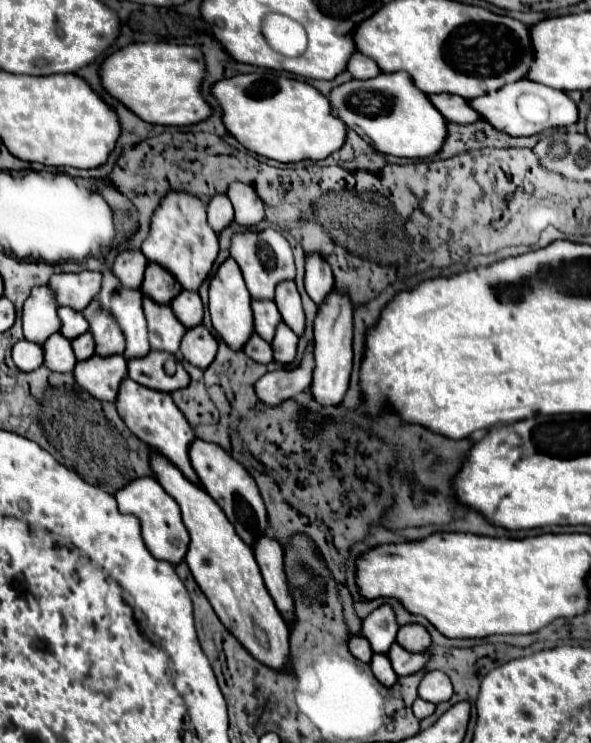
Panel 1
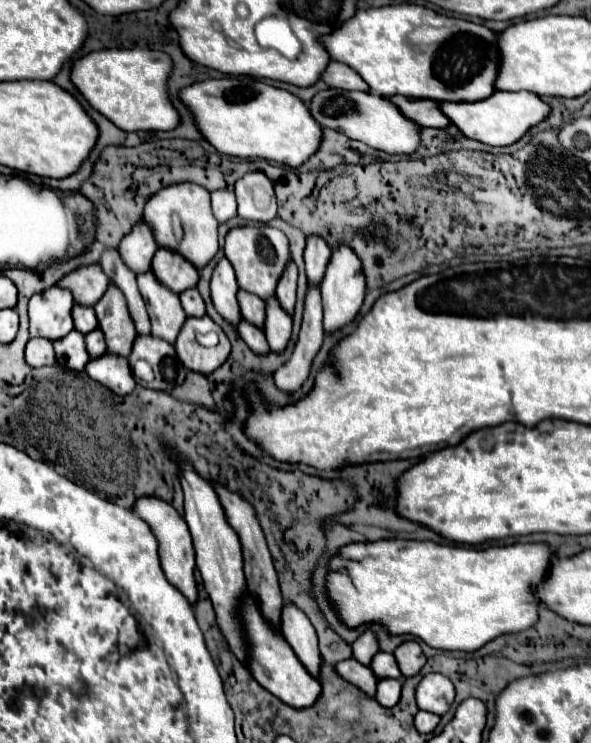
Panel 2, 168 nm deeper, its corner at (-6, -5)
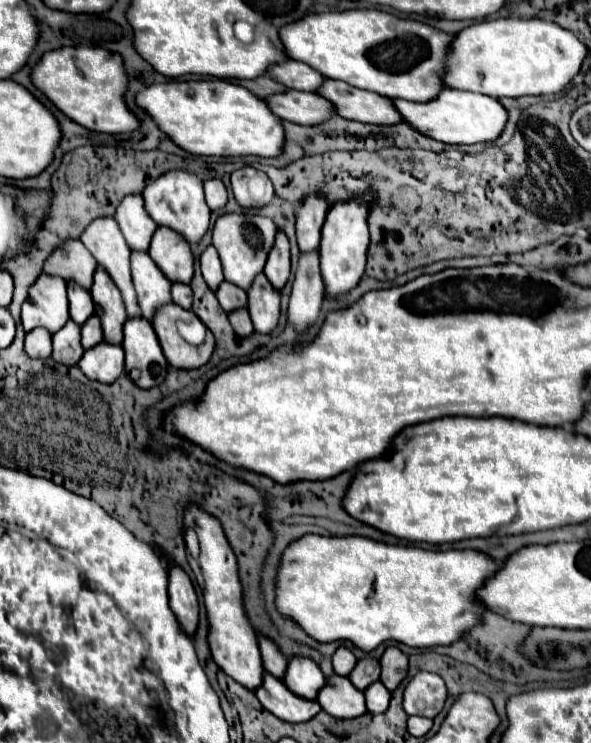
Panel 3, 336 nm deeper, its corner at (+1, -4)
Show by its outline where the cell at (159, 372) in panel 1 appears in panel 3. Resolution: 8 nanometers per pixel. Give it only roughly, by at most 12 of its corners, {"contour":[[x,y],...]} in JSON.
{"contour":[[124,322],[126,372],[140,370],[136,386],[164,382],[168,362],[152,324]]}

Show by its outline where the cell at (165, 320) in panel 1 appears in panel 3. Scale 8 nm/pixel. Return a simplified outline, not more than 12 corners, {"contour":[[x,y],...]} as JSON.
{"contour":[[132,252],[142,316],[172,302],[172,282],[148,256]]}

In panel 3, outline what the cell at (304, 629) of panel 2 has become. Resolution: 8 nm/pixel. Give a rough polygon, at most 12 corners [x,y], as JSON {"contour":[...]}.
{"contour":[[292,658],[284,676],[288,690],[316,700],[324,674],[310,658]]}

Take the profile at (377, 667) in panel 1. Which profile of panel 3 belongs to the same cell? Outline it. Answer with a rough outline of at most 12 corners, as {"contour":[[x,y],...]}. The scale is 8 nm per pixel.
{"contour":[[382,682],[364,690],[368,712],[384,712],[390,692]]}

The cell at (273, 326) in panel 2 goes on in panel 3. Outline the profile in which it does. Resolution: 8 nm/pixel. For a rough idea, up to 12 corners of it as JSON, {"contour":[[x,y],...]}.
{"contour":[[258,274],[246,294],[254,330],[280,318],[280,292]]}

